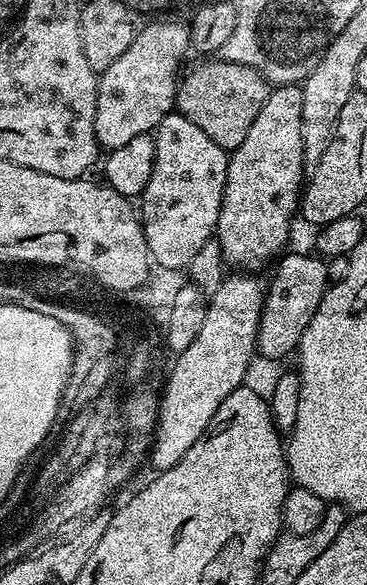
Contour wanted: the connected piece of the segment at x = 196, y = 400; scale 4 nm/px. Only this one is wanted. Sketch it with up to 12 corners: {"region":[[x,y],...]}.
{"region":[[223,277],[161,391],[149,465],[172,468],[247,381],[266,286]]}

